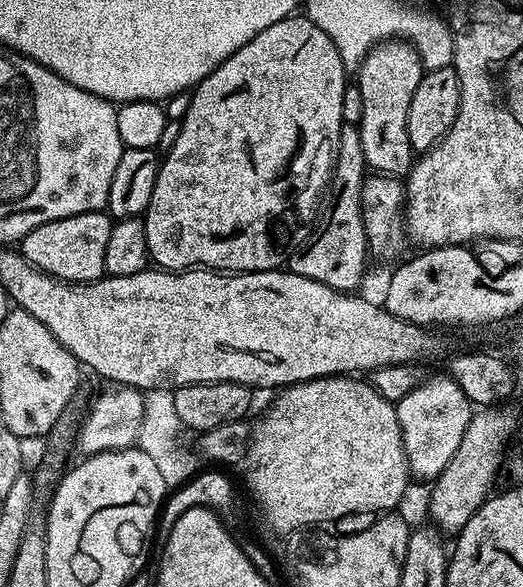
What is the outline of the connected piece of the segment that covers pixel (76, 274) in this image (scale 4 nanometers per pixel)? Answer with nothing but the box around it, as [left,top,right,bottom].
[18,212,113,282]

